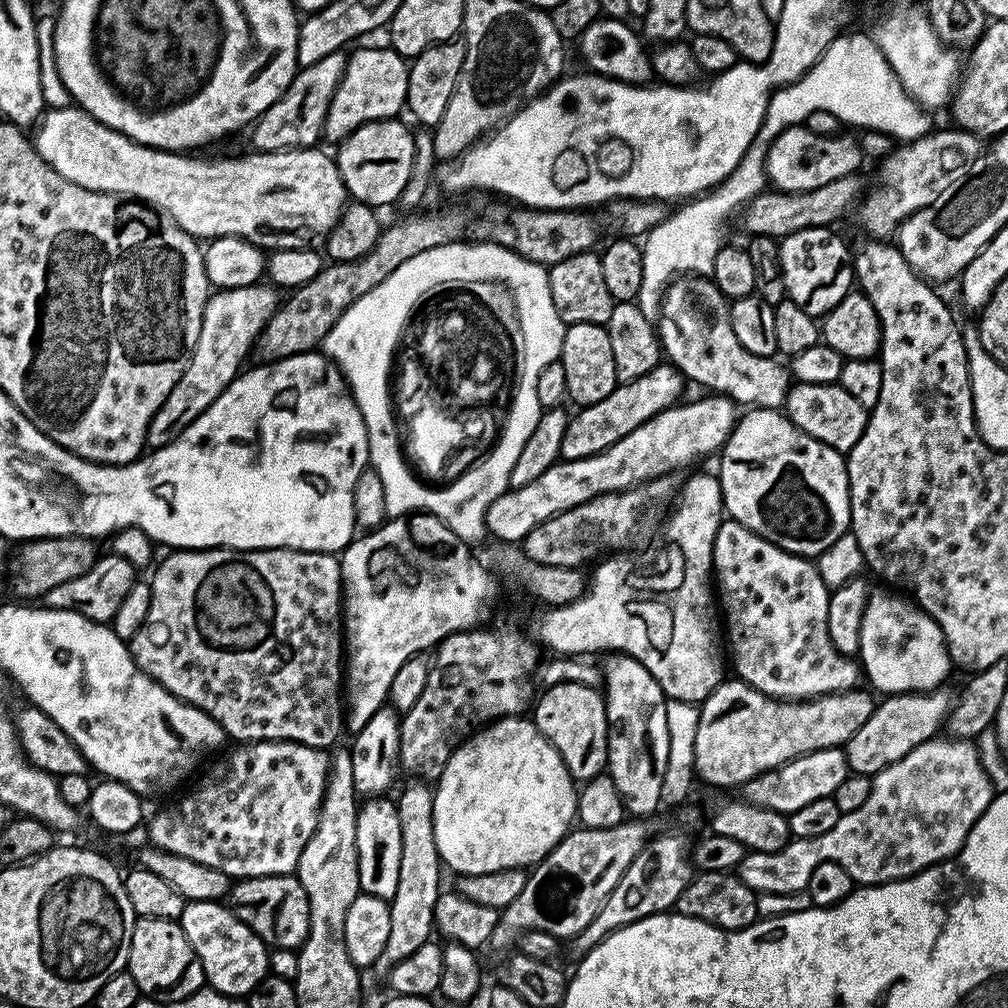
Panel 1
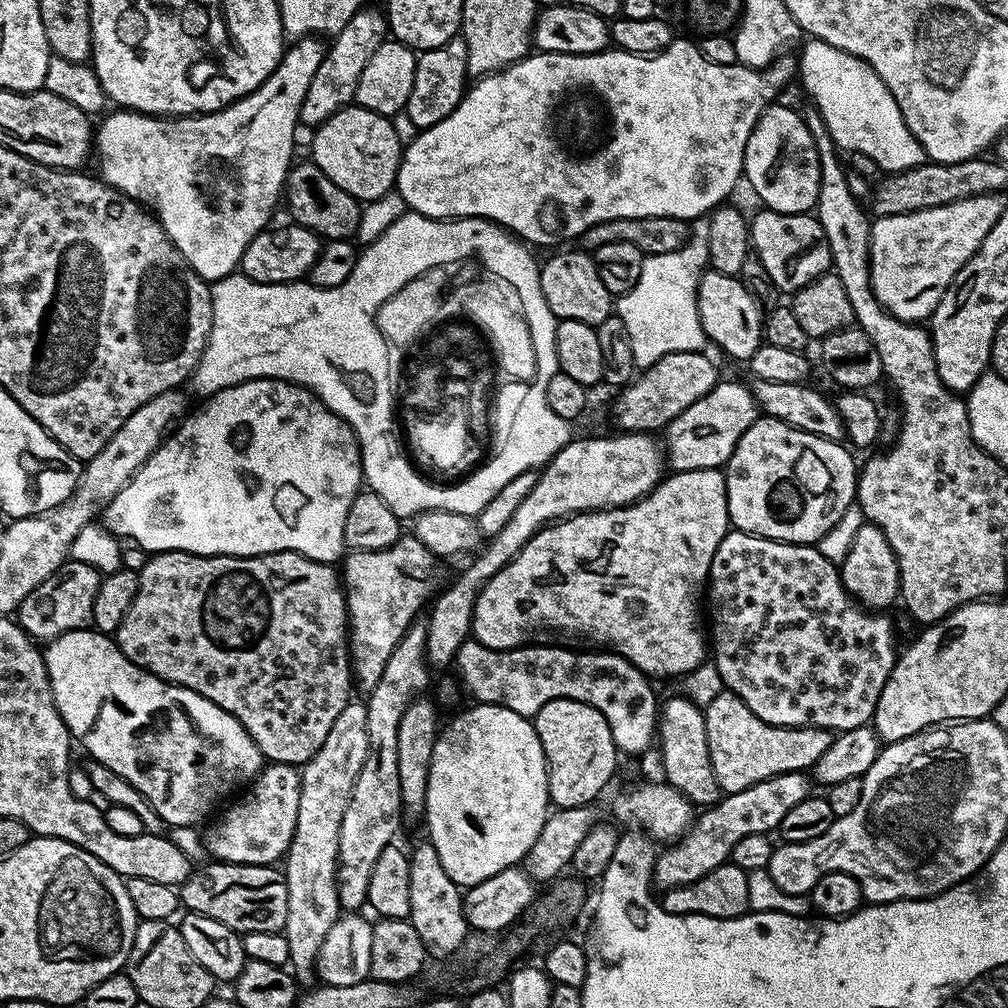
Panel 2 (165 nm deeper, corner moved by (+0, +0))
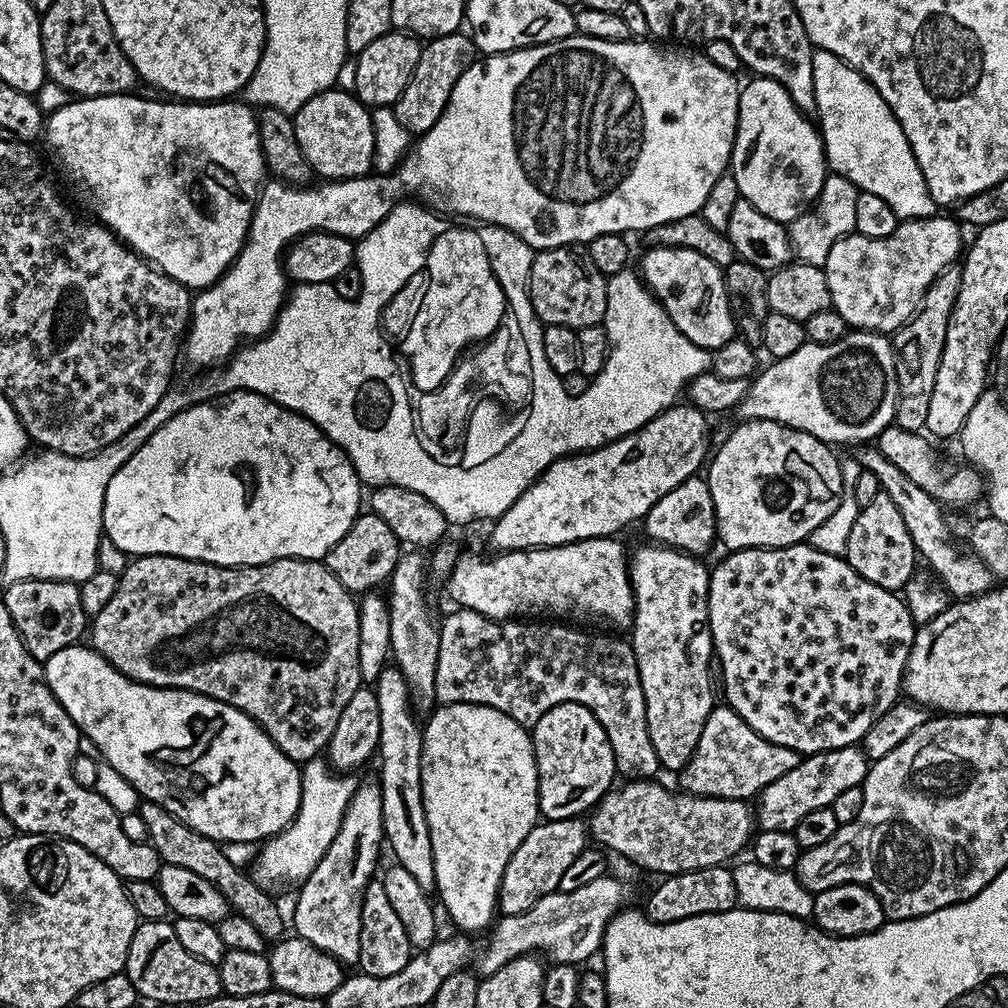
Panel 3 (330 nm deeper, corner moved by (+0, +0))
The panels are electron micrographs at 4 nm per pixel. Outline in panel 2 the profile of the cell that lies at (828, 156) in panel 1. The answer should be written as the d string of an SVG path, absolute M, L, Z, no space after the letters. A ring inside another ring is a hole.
M781 102L769 104L758 118L744 151L743 179L756 191L765 209L773 212L811 213L816 206L820 185L820 159L816 141L799 111Z

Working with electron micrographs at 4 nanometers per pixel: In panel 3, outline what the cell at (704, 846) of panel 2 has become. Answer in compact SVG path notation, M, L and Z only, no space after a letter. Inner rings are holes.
M860 746L826 750L815 752L813 756L804 756L800 764L794 766L794 770L782 774L782 778L774 778L770 786L758 793L758 799L754 804L754 820L759 831L792 832L798 826L798 822L802 822L803 816L810 814L810 810L830 808L838 794L861 787L868 777L869 767L870 761Z

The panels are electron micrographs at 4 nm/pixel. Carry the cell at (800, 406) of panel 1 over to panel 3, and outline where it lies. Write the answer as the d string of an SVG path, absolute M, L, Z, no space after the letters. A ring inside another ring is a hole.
M895 424L889 425L874 441L874 446L888 461L902 474L906 474L922 490L950 508L950 506L966 506L974 503L985 491L986 484L983 475L971 465L961 464L958 466L950 462L944 462L938 455L934 454L930 444L931 441L923 434L913 429L898 427Z

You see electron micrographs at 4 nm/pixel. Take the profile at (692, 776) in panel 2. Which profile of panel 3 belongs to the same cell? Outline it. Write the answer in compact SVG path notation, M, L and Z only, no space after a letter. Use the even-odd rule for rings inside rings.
M655 542L645 543L645 548L640 548L630 556L628 566L628 578L632 581L632 598L635 604L630 625L630 643L634 650L634 658L638 662L638 678L642 682L642 694L646 702L646 726L650 730L650 742L654 742L654 754L658 754L658 762L661 769L669 768L673 774L683 772L684 767L690 762L694 750L698 746L698 738L702 734L702 726L706 726L706 718L711 714L714 707L712 701L712 672L708 669L708 663L713 663L714 653L712 650L712 635L708 625L708 577L709 565L704 565L703 559L697 558L691 552L682 552L679 548L670 548Z

